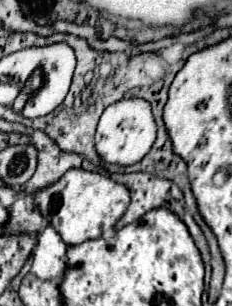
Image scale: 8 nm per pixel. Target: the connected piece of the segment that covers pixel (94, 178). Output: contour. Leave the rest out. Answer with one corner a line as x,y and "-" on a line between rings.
68,170
54,186
48,186
46,190
34,194
34,202
40,214
62,236
62,240
72,246
100,238
106,230
110,230
126,212
130,194
126,186
110,180
108,176
86,170

